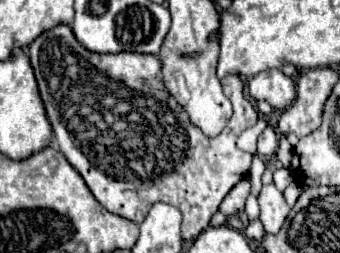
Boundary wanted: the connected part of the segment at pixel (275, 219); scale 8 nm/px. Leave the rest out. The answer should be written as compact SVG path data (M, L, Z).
M274 184L262 186L258 194L258 204L260 204L260 222L264 224L264 230L276 234L290 212L290 206L286 204L282 192Z

